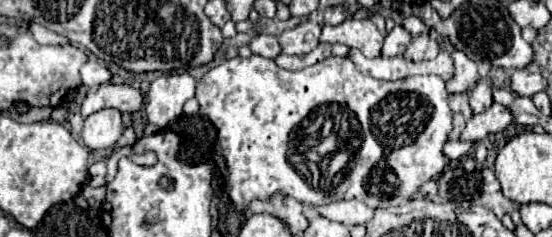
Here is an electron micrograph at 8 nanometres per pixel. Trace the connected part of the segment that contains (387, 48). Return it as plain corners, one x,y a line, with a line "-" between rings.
395,26
387,36
385,36
385,44
383,44
383,50
381,50
381,56
383,58
389,58
389,56
401,56
407,48
407,44
411,42
411,34
405,32
401,26

